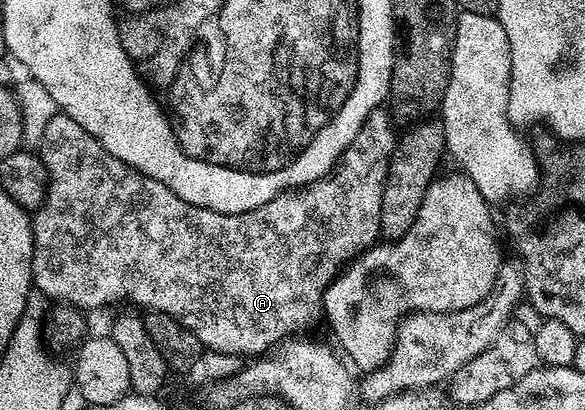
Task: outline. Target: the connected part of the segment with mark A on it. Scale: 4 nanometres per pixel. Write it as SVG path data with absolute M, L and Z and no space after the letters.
M56 112L53 116L53 120L49 120L49 124L42 132L41 137L38 139L39 147L37 147L37 153L45 168L47 169L47 194L44 196L43 205L36 211L34 211L31 220L31 231L33 232L33 260L31 261L31 276L33 279L33 286L39 294L43 295L47 300L54 300L59 304L66 304L68 306L74 306L84 312L90 312L95 310L98 306L111 306L118 298L128 298L131 302L136 302L139 307L147 312L154 312L157 314L168 314L173 316L173 320L180 322L185 328L189 328L189 332L193 332L193 336L199 338L199 342L208 351L215 351L223 354L236 354L242 356L262 356L272 348L280 345L284 340L290 339L291 334L294 330L303 330L306 326L311 326L315 321L322 319L323 315L323 294L327 291L328 284L335 278L335 275L342 271L343 267L353 258L358 258L363 251L370 248L370 246L376 245L380 241L381 235L379 232L379 225L381 224L381 192L383 191L383 185L385 184L385 176L387 175L387 169L389 168L389 160L391 154L395 150L395 143L397 141L397 130L394 130L393 119L390 113L387 112L376 112L370 114L365 120L365 124L361 128L361 132L357 132L357 136L353 136L353 140L349 144L349 148L345 148L345 152L340 156L339 161L336 162L334 171L327 175L325 178L319 178L315 182L311 182L307 186L296 186L293 190L285 190L283 193L276 196L273 200L269 200L265 204L261 204L257 208L253 208L249 212L241 212L240 214L222 214L221 212L213 212L209 208L201 208L200 206L188 206L185 200L181 200L176 194L174 194L169 188L165 188L165 184L161 184L157 180L153 180L149 176L145 176L141 172L137 172L129 164L125 164L121 160L117 160L117 156L113 156L104 146L100 144L98 140L92 136L89 132L85 132L85 128L81 128L81 124L77 124L77 120L73 120L68 114L62 112Z

